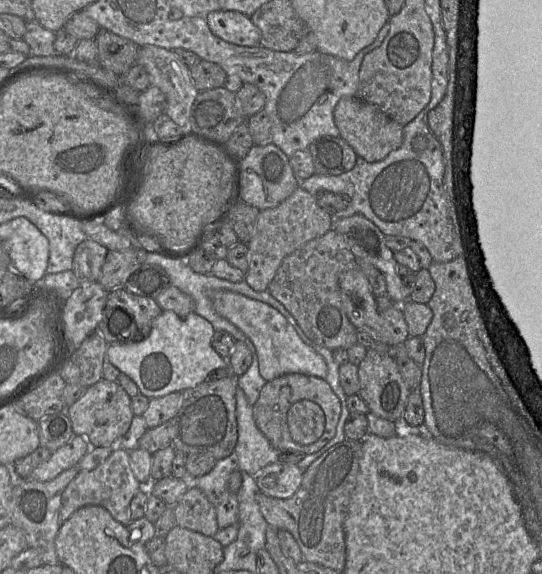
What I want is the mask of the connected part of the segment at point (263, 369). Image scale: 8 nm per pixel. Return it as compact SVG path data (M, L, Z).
M226 290L212 293L215 311L236 326L253 343L259 374L270 381L284 374L305 374L325 380L328 369L324 359L298 336L286 318L270 305Z

